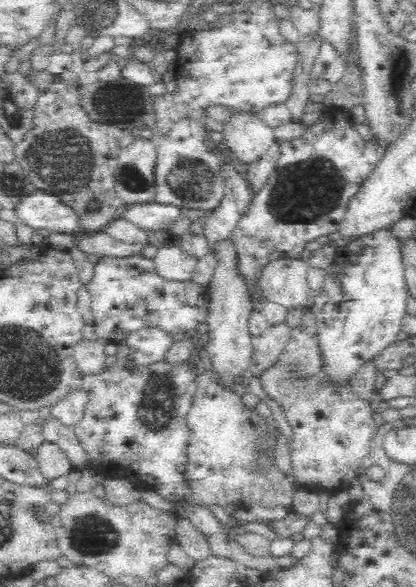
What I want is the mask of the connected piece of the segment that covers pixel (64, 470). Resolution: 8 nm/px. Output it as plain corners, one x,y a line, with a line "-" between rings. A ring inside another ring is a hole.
45,442
33,453
45,482
67,477
74,469
60,449
56,444

